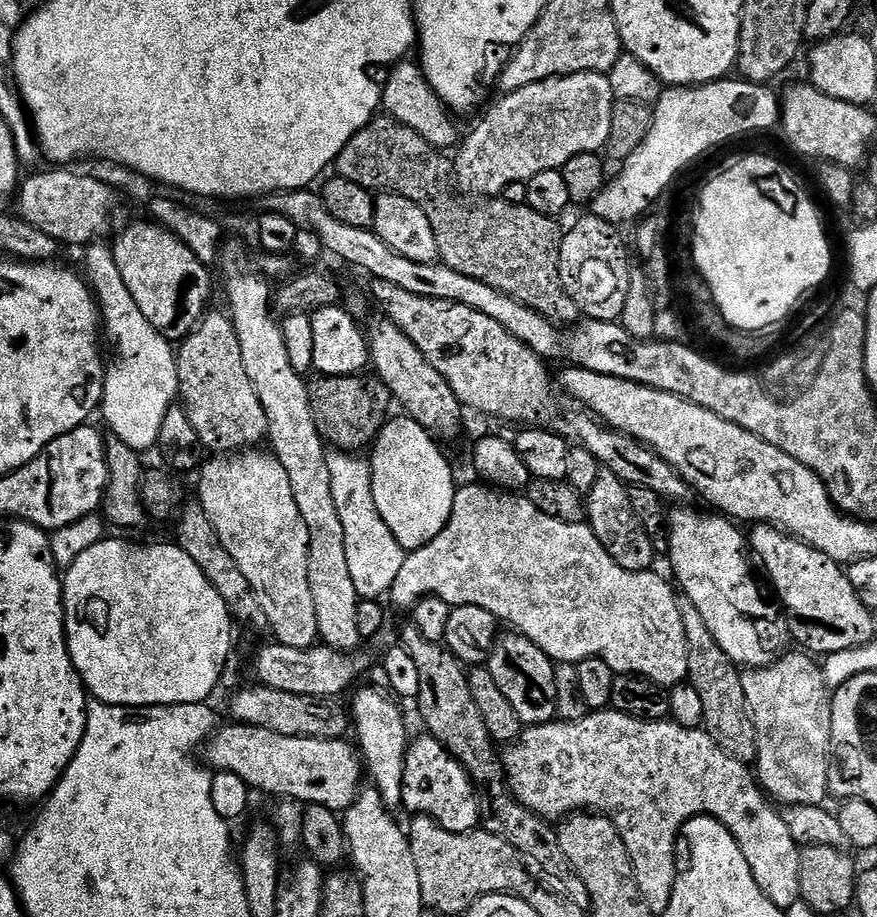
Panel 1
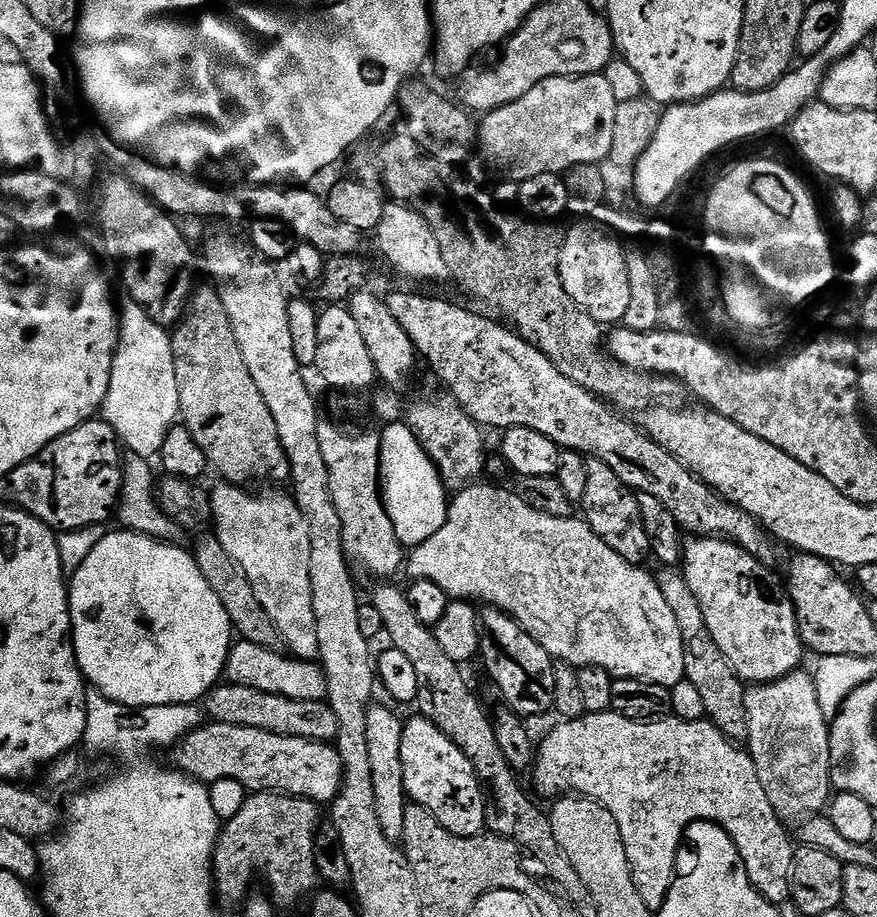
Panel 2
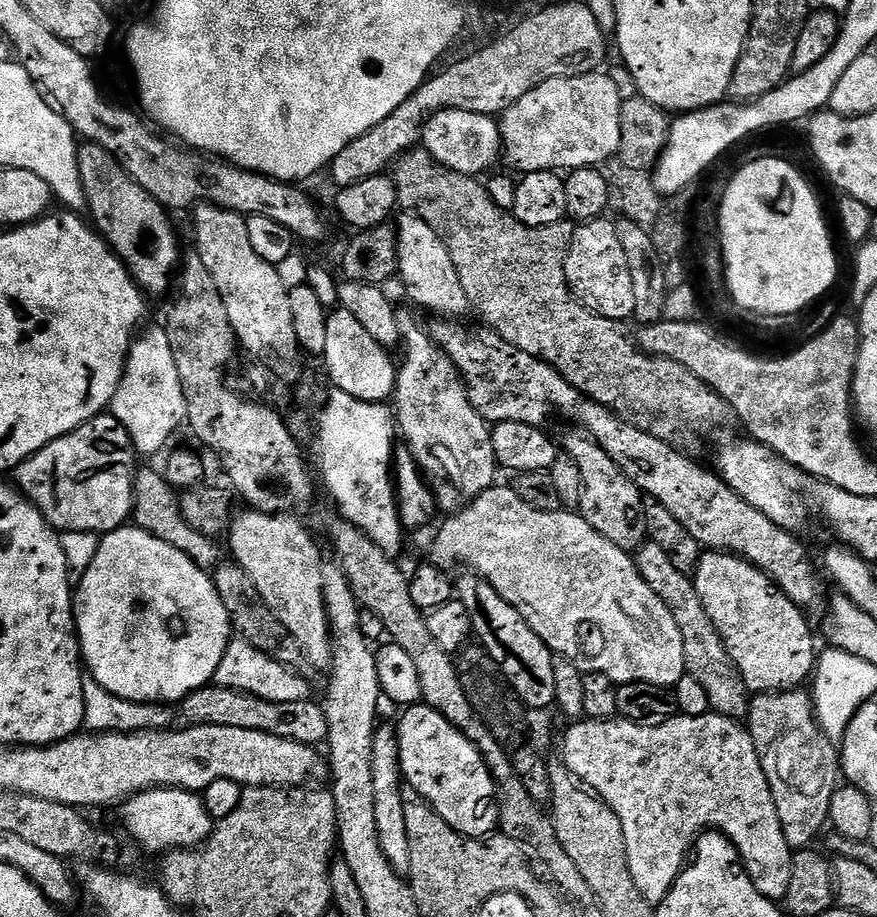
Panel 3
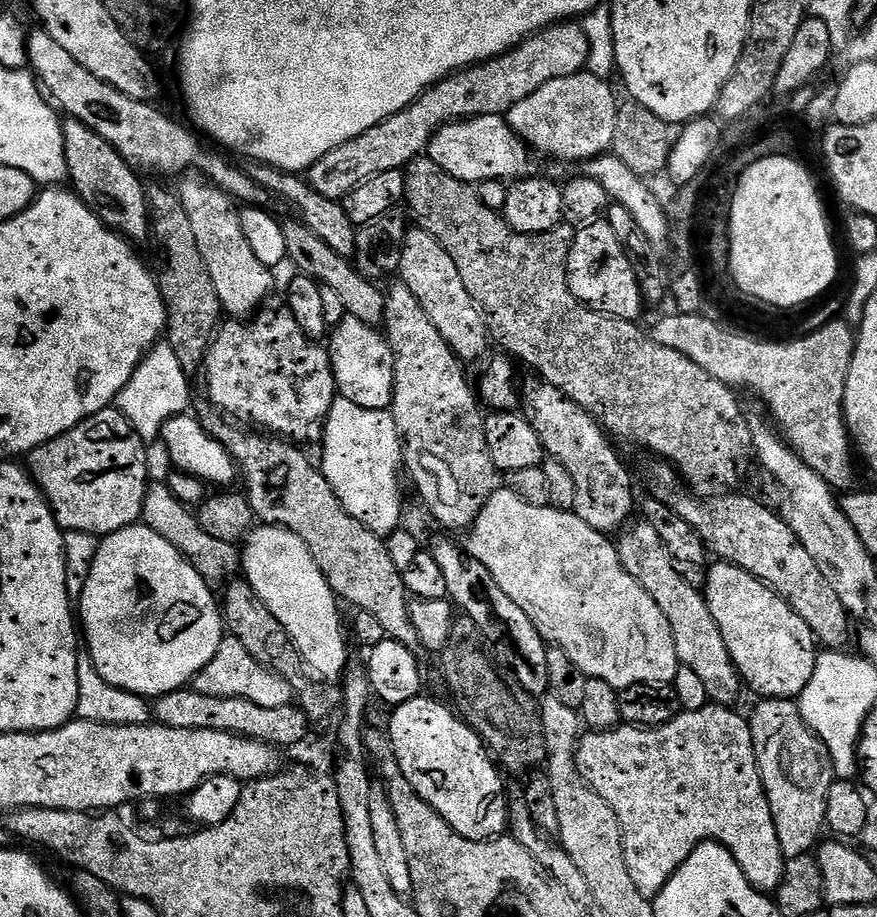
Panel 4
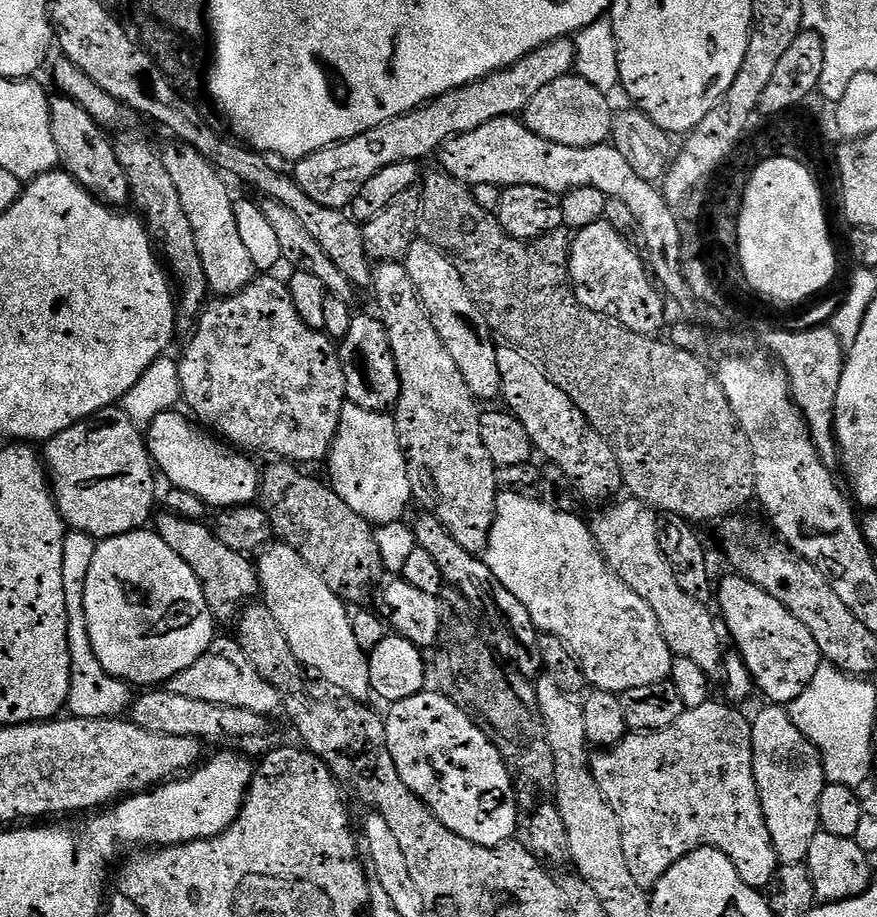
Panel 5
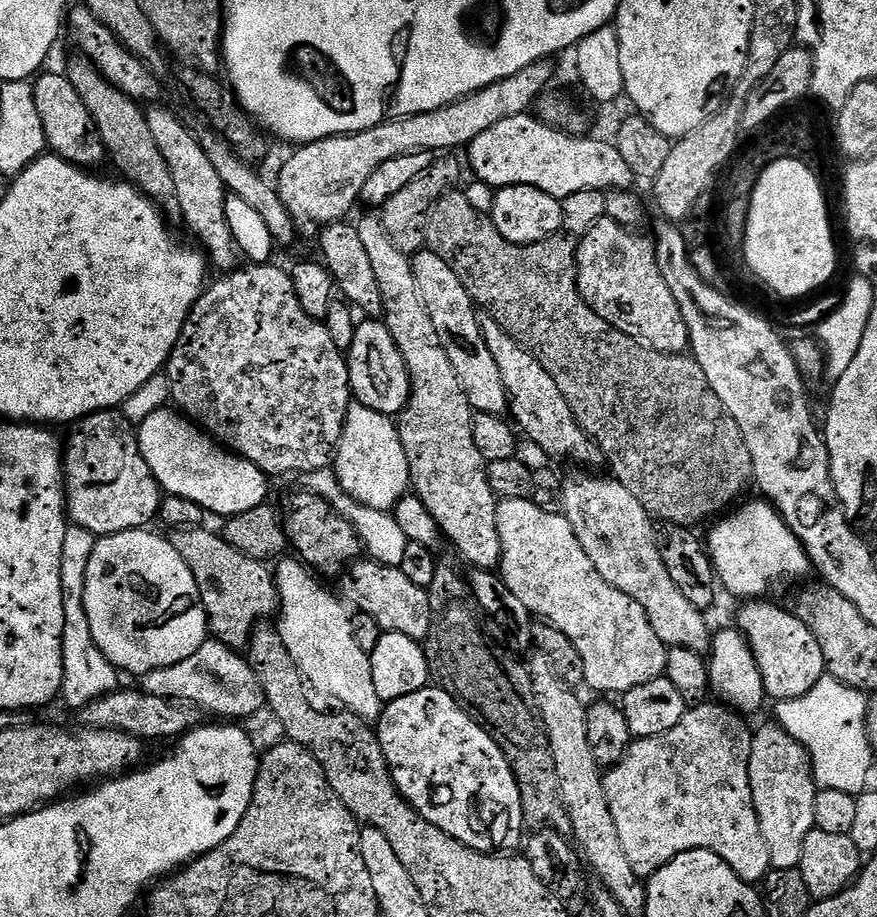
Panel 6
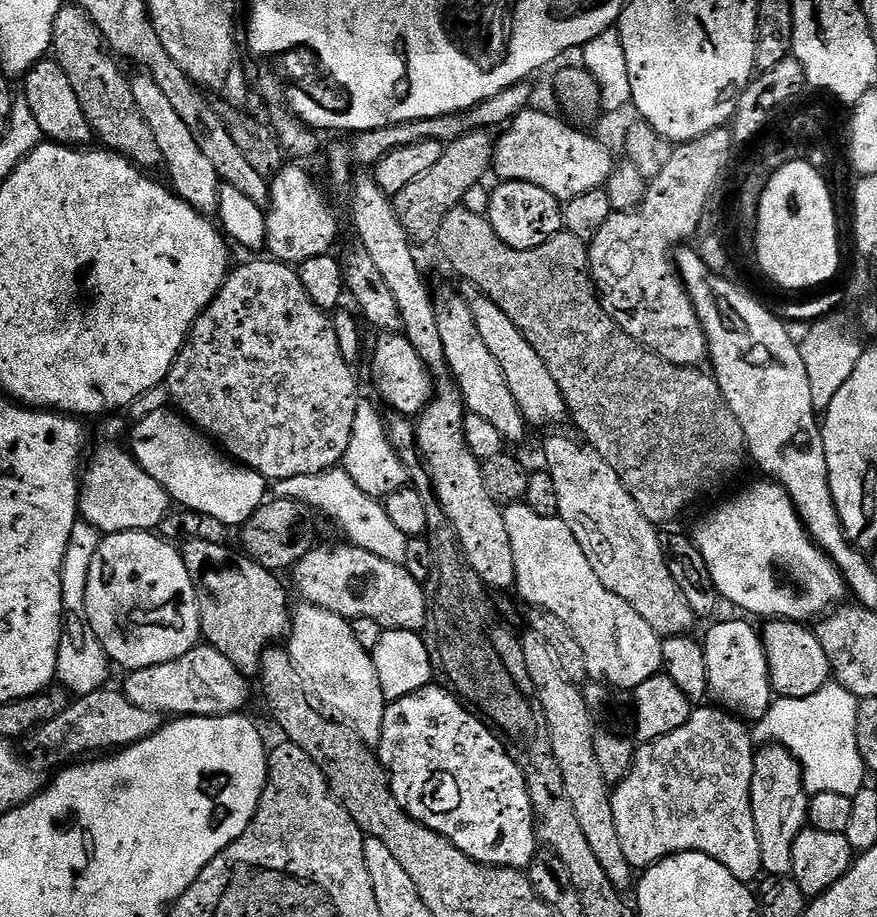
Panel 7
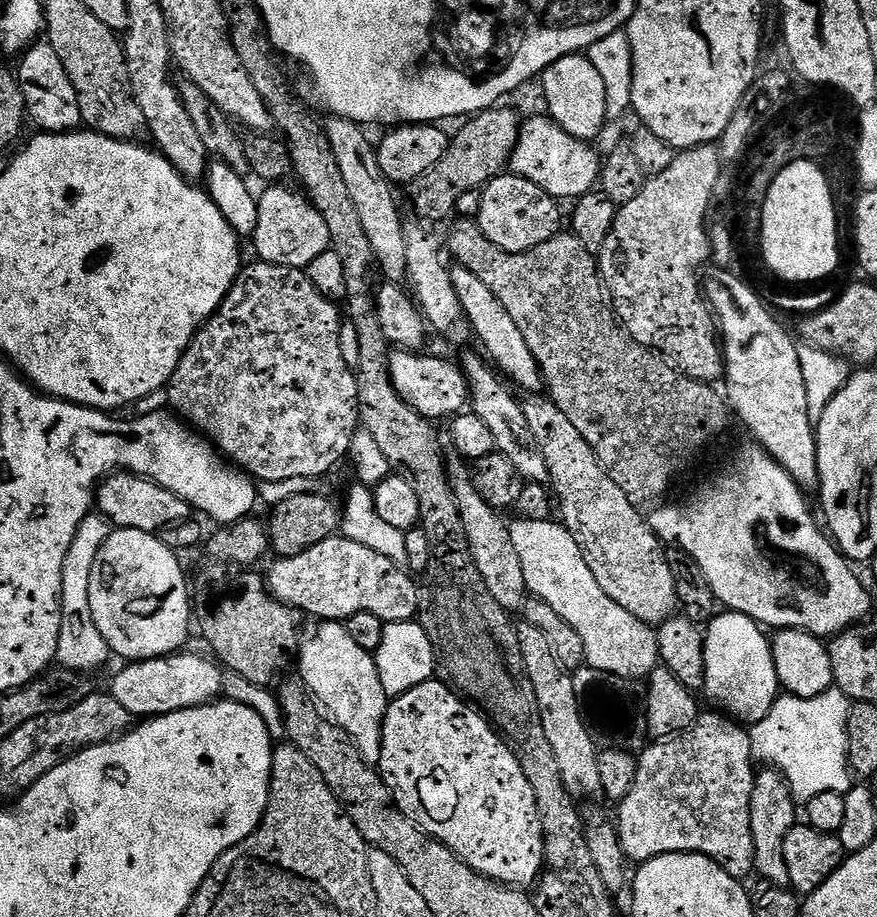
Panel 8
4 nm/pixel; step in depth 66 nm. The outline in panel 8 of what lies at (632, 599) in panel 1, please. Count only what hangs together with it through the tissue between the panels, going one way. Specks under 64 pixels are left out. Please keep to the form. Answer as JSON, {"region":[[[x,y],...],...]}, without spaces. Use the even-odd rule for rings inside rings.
{"region":[[[516,518],[513,521],[510,527],[514,550],[518,550],[518,559],[522,561],[522,575],[526,578],[529,593],[535,599],[546,602],[546,606],[551,606],[561,618],[570,622],[570,626],[574,626],[576,633],[582,637],[582,646],[586,646],[584,659],[587,667],[606,670],[606,674],[614,674],[623,680],[640,682],[648,677],[660,664],[660,651],[653,625],[643,624],[638,618],[634,618],[634,614],[630,614],[630,610],[622,610],[622,606],[618,606],[618,602],[614,602],[614,598],[610,598],[610,594],[606,594],[606,590],[598,586],[598,578],[594,578],[590,566],[586,566],[586,558],[578,542],[574,542],[563,523],[555,519],[534,522]]]}

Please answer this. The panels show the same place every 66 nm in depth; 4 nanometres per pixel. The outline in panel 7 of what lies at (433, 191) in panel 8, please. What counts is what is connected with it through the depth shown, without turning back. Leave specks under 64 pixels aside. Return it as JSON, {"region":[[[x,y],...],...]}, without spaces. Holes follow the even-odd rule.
{"region":[[[488,130],[468,132],[457,140],[449,140],[444,144],[442,158],[438,158],[437,164],[431,170],[426,170],[426,174],[414,178],[410,186],[398,190],[392,205],[409,240],[417,245],[431,245],[435,241],[442,226],[442,218],[448,213],[448,209],[461,207],[467,190],[481,183],[485,179],[484,175],[489,175],[490,153],[493,147],[494,136]]]}

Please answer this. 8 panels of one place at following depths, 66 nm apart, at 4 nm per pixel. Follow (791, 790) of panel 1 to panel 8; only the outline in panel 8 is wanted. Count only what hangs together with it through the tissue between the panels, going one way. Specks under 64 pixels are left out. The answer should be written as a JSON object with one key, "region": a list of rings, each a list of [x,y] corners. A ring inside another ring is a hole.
{"region":[[[765,767],[756,772],[754,790],[750,798],[750,830],[754,834],[755,871],[769,885],[787,888],[790,885],[790,873],[786,870],[786,858],[782,855],[782,842],[786,842],[786,834],[798,822],[798,805],[792,791],[788,788],[784,777],[774,768]]]}

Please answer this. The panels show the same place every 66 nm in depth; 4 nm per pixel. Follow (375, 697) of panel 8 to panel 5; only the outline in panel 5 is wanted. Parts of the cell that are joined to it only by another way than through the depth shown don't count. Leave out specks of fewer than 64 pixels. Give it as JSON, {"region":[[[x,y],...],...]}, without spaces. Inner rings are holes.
{"region":[[[283,542],[269,543],[259,553],[258,571],[262,602],[282,626],[294,658],[309,673],[317,672],[326,683],[333,684],[337,693],[356,702],[367,701],[372,692],[370,666],[368,656],[354,639],[349,605],[306,566],[298,550]]]}

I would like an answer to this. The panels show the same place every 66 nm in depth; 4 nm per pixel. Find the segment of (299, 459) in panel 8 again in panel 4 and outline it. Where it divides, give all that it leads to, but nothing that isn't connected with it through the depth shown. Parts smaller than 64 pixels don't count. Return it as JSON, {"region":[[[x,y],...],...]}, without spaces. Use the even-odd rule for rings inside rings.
{"region":[[[287,306],[268,307],[248,319],[225,319],[217,327],[202,365],[207,403],[225,417],[252,419],[265,433],[309,446],[323,437],[324,421],[338,399],[332,359],[323,343],[311,340],[294,322]]]}

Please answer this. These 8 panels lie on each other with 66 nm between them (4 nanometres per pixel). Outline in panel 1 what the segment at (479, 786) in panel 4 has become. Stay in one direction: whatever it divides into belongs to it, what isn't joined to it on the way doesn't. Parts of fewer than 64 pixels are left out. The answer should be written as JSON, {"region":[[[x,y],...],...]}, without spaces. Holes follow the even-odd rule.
{"region":[[[427,734],[409,743],[402,774],[402,798],[409,813],[428,816],[451,832],[470,832],[480,824],[480,803],[466,770]]]}

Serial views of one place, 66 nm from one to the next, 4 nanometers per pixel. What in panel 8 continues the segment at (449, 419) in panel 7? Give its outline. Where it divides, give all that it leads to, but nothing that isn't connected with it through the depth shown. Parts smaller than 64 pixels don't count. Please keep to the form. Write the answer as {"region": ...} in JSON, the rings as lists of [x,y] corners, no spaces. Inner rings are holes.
{"region":[[[453,458],[447,461],[446,467],[452,482],[452,493],[458,504],[458,514],[462,516],[462,526],[466,530],[466,542],[470,542],[470,554],[474,558],[474,566],[478,566],[478,574],[482,574],[482,582],[486,582],[486,590],[498,606],[502,606],[509,614],[521,611],[530,599],[526,586],[526,578],[522,575],[522,561],[518,559],[518,550],[514,550],[514,538],[511,527],[506,523],[499,511],[491,508],[478,494],[472,481],[469,465],[463,459]]]}

